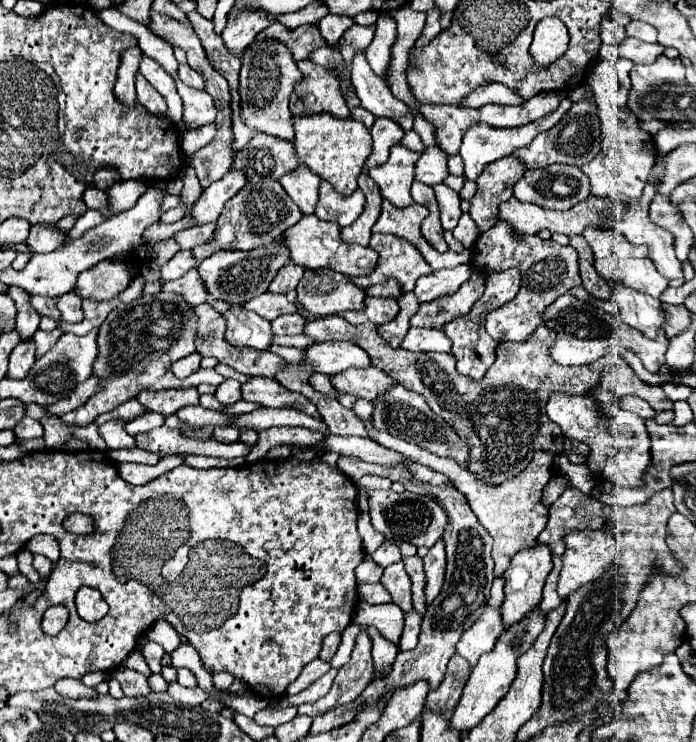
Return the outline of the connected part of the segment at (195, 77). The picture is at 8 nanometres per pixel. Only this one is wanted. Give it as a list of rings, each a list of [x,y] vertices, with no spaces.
[[[181,64],[179,70],[177,70],[177,74],[179,74],[179,80],[181,80],[183,84],[193,86],[193,88],[199,88],[199,90],[205,88],[205,82],[203,82],[201,74],[197,74],[189,64]]]

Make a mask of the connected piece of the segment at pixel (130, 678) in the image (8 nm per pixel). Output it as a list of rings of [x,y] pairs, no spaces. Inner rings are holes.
[[[117,668],[111,676],[121,684],[125,696],[147,696],[151,692],[149,684],[147,684],[147,678],[139,672],[135,672],[135,670]]]

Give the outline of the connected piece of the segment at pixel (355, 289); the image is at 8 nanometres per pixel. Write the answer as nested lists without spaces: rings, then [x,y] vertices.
[[[305,270],[297,286],[299,304],[313,316],[365,308],[365,290],[335,270]]]

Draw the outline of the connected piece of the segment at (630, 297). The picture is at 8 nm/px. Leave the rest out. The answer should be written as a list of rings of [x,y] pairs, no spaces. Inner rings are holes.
[[[623,282],[613,284],[613,300],[621,310],[621,318],[631,328],[637,328],[647,338],[655,338],[657,328],[665,322],[661,300],[649,298],[649,294],[637,294]]]

